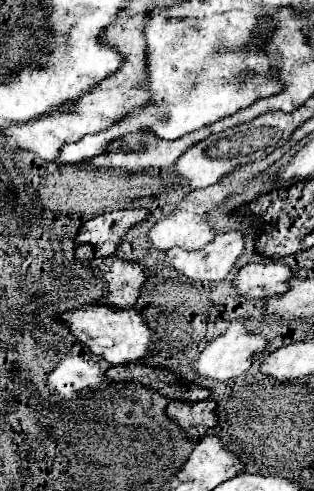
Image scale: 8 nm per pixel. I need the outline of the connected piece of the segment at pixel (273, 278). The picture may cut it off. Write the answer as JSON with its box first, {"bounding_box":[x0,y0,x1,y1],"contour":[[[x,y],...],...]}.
{"bounding_box":[234,262,294,298],"contour":[[[260,262],[246,264],[236,280],[234,288],[246,298],[268,298],[288,292],[288,280],[294,276],[292,268],[284,262]]]}

